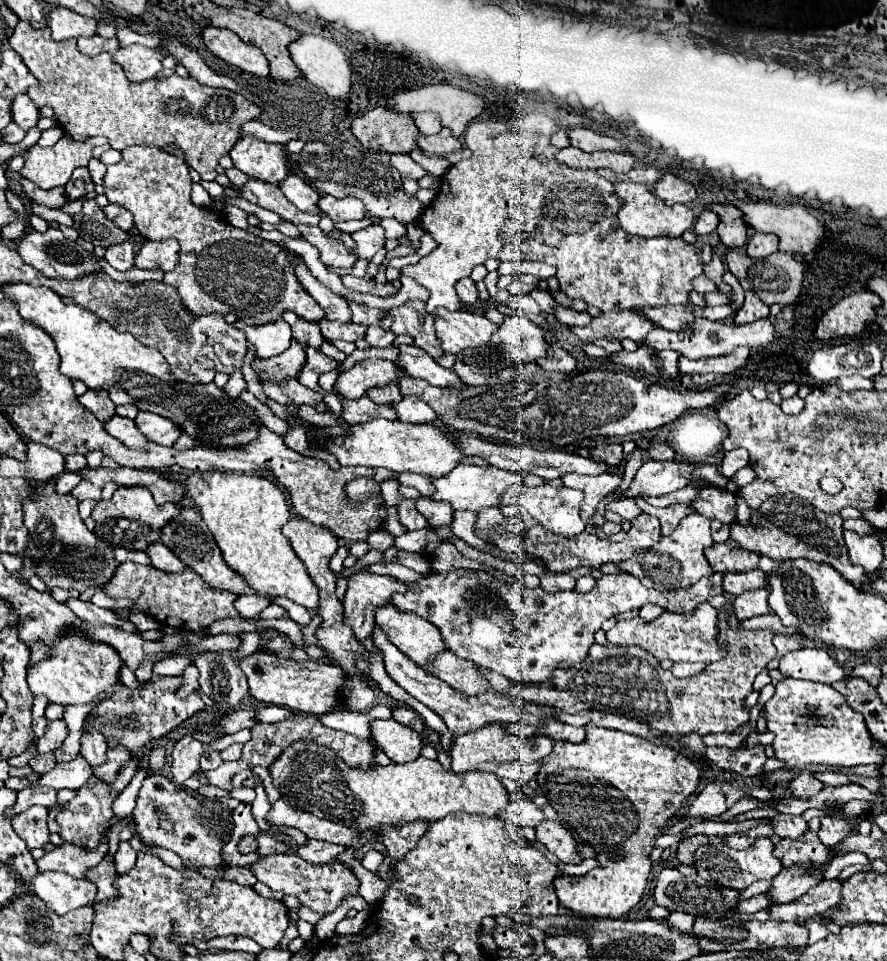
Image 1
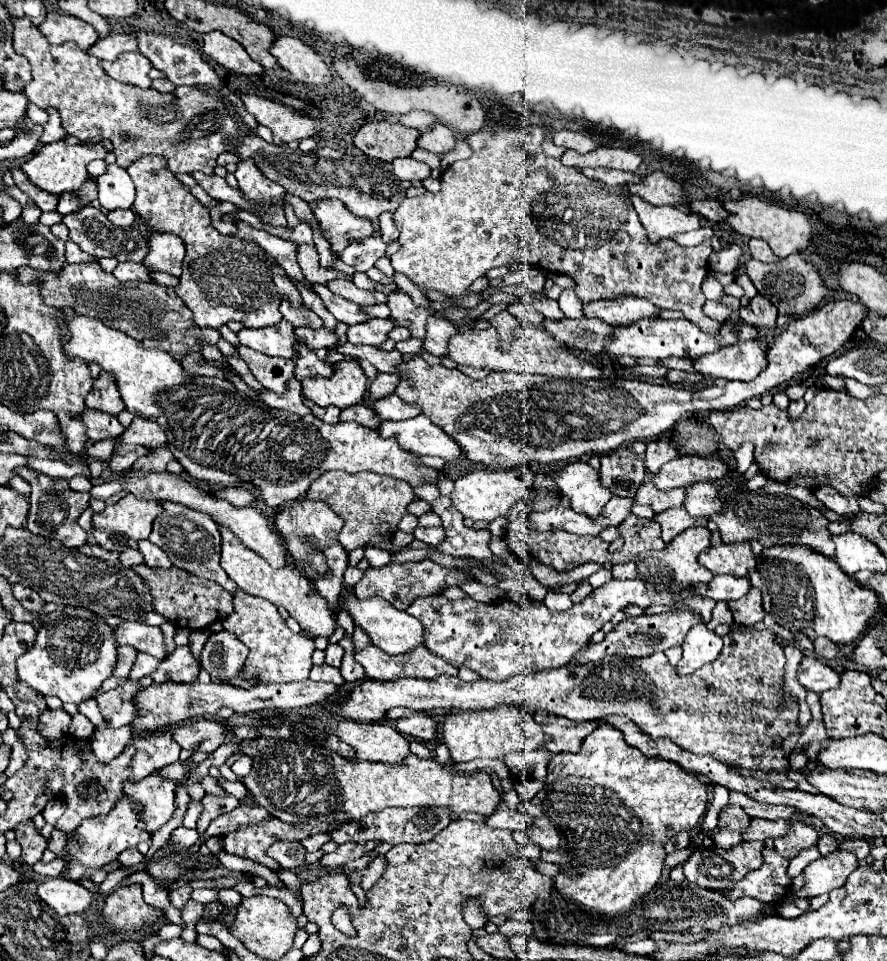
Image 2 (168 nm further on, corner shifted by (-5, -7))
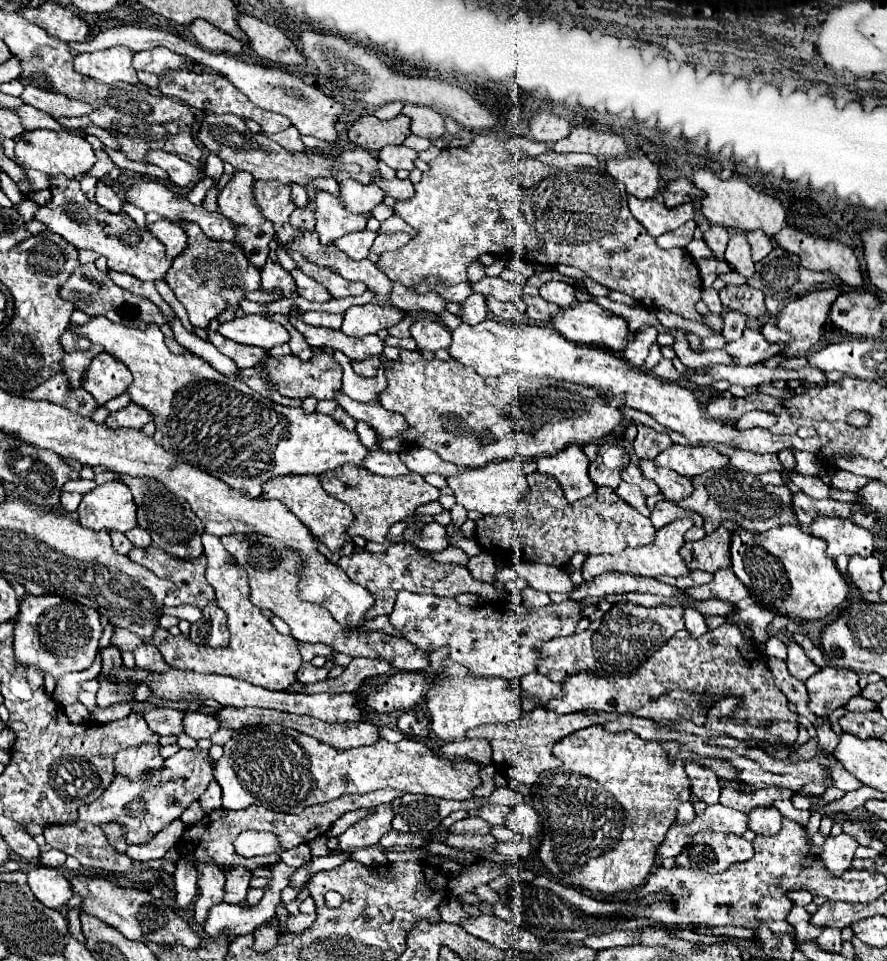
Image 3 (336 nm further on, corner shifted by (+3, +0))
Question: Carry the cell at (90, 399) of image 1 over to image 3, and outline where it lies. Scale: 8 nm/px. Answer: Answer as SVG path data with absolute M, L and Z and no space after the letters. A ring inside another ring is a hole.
M100 353L92 359L84 389L96 399L98 405L118 397L132 383L132 373L128 367L108 353Z

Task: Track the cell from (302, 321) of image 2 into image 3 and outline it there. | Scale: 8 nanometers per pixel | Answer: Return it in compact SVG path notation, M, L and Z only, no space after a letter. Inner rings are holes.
M272 259L266 261L264 269L260 271L260 279L262 279L262 289L280 289L284 293L284 297L288 299L296 299L296 285L292 281L292 275L288 271L284 271L278 263L274 263Z

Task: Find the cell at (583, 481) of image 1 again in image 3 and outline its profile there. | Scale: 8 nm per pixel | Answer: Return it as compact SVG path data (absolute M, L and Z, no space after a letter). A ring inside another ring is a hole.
M568 445L552 457L540 457L536 465L538 473L556 477L568 501L580 501L596 491L596 485L588 477L590 461L580 445Z

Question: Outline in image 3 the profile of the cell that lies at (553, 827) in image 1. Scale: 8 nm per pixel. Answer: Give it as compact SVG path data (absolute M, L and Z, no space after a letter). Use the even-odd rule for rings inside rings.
M526 803L514 805L506 817L506 825L518 835L530 839L538 833L538 813Z

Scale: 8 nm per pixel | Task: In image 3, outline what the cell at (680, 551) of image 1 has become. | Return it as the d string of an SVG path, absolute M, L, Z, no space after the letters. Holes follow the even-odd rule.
M676 519L664 527L660 527L656 531L654 543L644 545L644 547L636 547L636 549L626 549L618 555L588 555L586 561L582 563L582 577L584 581L590 581L606 571L624 571L624 573L632 573L632 575L640 575L640 577L656 577L656 575L688 575L688 567L684 565L682 557L680 557L680 547L684 545L684 533L692 527L692 519Z

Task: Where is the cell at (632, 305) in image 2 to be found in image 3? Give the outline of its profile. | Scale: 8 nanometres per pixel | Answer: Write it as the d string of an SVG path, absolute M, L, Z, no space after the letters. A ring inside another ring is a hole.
M550 281L550 283L542 285L538 289L538 293L540 293L540 297L544 297L546 301L556 303L556 305L574 305L576 303L574 287L564 281Z

